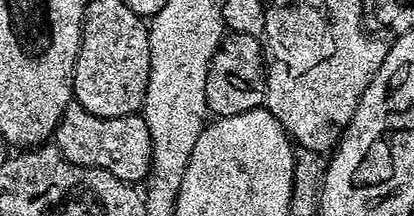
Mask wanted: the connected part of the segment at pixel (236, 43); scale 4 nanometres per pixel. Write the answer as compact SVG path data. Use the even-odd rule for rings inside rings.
M229 33L221 42L210 60L210 68L206 72L206 104L216 118L238 116L242 112L261 109L265 105L268 93L268 71L264 64L264 47L254 36L249 34Z

